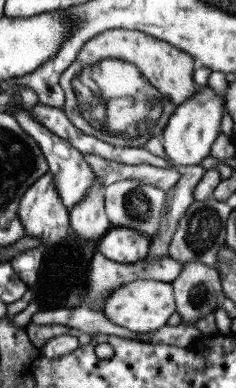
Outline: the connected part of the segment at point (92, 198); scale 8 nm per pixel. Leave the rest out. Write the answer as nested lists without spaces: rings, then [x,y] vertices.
[[[94,176],[87,193],[75,207],[69,209],[70,232],[83,241],[99,239],[110,228],[103,206],[103,194],[101,194],[103,187],[103,181]]]

